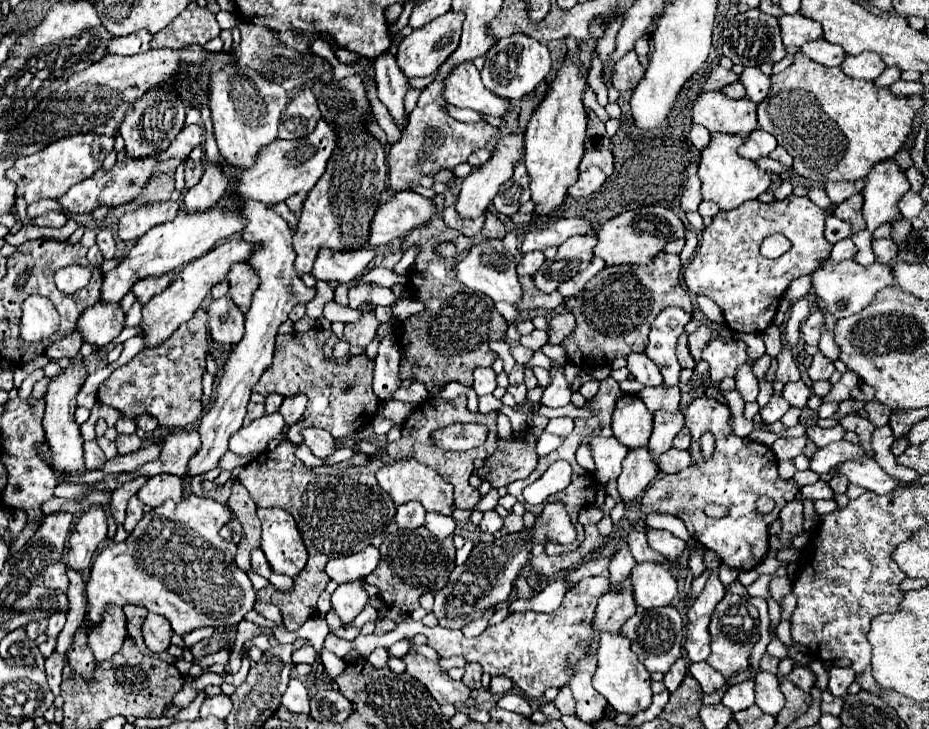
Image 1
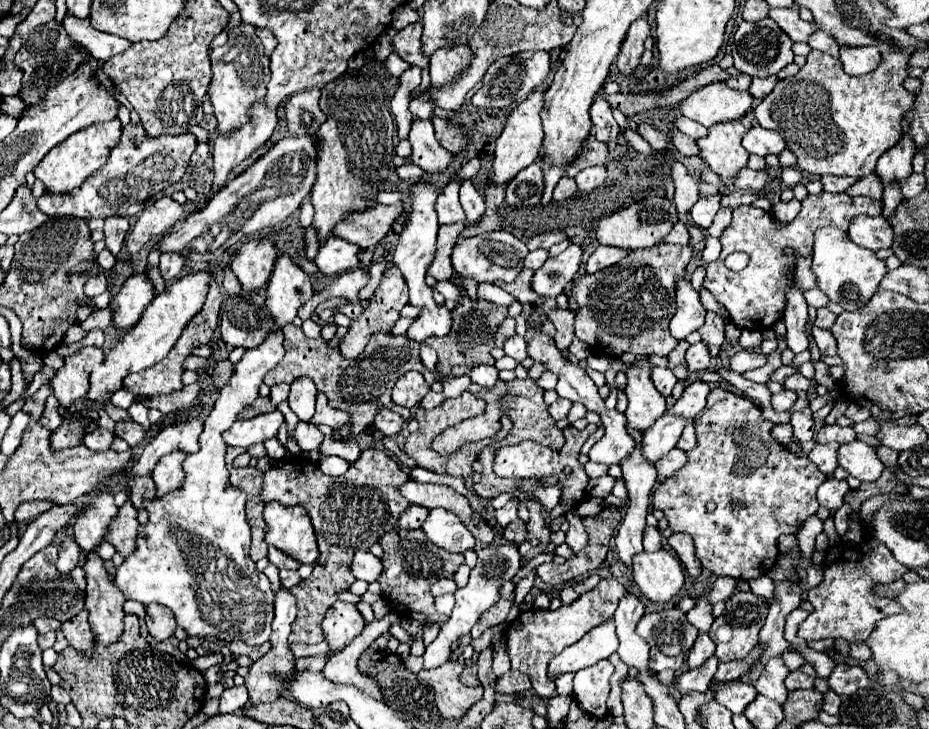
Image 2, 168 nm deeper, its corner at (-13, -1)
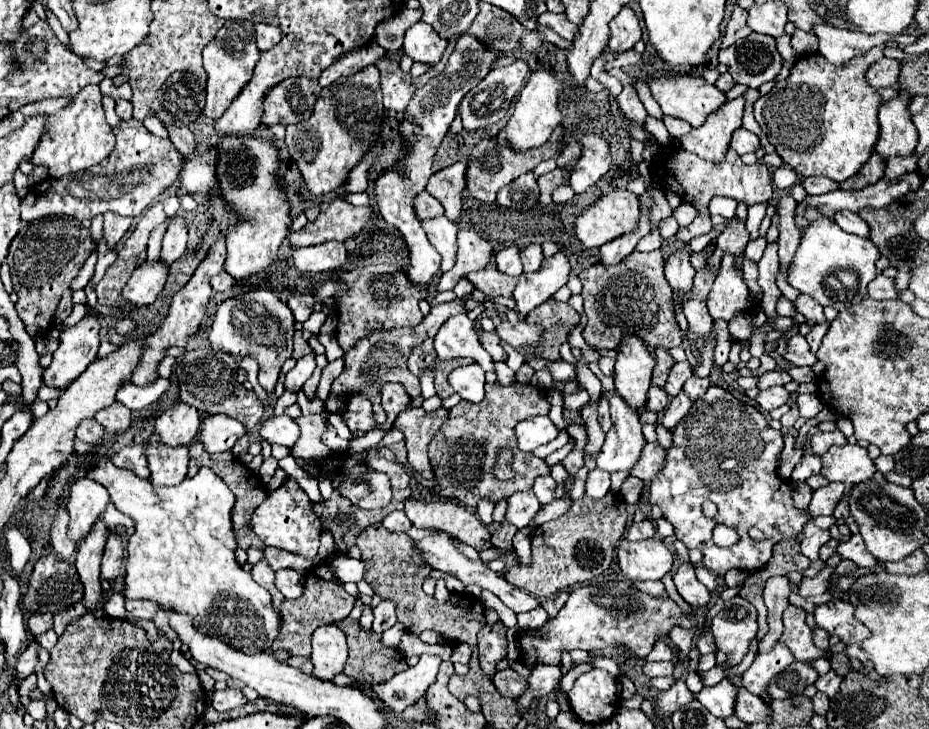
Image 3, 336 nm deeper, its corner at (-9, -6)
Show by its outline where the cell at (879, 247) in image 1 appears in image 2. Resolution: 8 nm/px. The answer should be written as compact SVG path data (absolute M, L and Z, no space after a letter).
M858 217L852 221L848 235L856 245L866 249L890 249L892 247L892 227L884 217Z

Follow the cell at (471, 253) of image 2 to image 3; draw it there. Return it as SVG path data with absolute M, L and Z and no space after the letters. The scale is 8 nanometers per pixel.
M436 216L436 218L426 218L420 220L430 244L440 252L442 256L442 272L450 270L456 260L456 232L458 226L450 222L446 216Z

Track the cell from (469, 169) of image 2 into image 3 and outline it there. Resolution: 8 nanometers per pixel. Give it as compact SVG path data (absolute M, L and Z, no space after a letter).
M454 162L452 166L446 166L438 172L434 172L428 180L428 186L424 188L430 196L438 198L444 206L444 216L452 222L460 216L460 194L464 190L464 162Z

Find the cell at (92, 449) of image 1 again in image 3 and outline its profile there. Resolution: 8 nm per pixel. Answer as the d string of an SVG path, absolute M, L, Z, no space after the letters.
M94 418L82 420L80 426L76 428L76 438L84 440L88 444L98 444L100 438L102 438L102 434L104 434L104 428Z

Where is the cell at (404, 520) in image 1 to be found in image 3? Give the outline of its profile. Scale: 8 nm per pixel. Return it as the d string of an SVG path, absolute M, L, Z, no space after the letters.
M400 510L400 512L388 514L388 516L382 520L382 526L384 526L386 530L390 530L390 532L406 532L406 530L410 530L412 522L408 522L408 516Z

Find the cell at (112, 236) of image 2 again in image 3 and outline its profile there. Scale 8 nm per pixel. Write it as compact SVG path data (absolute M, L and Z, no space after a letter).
M104 214L104 234L106 234L106 240L108 240L108 246L114 248L116 242L128 232L132 224L132 218L124 218L124 216L118 216L118 214Z

